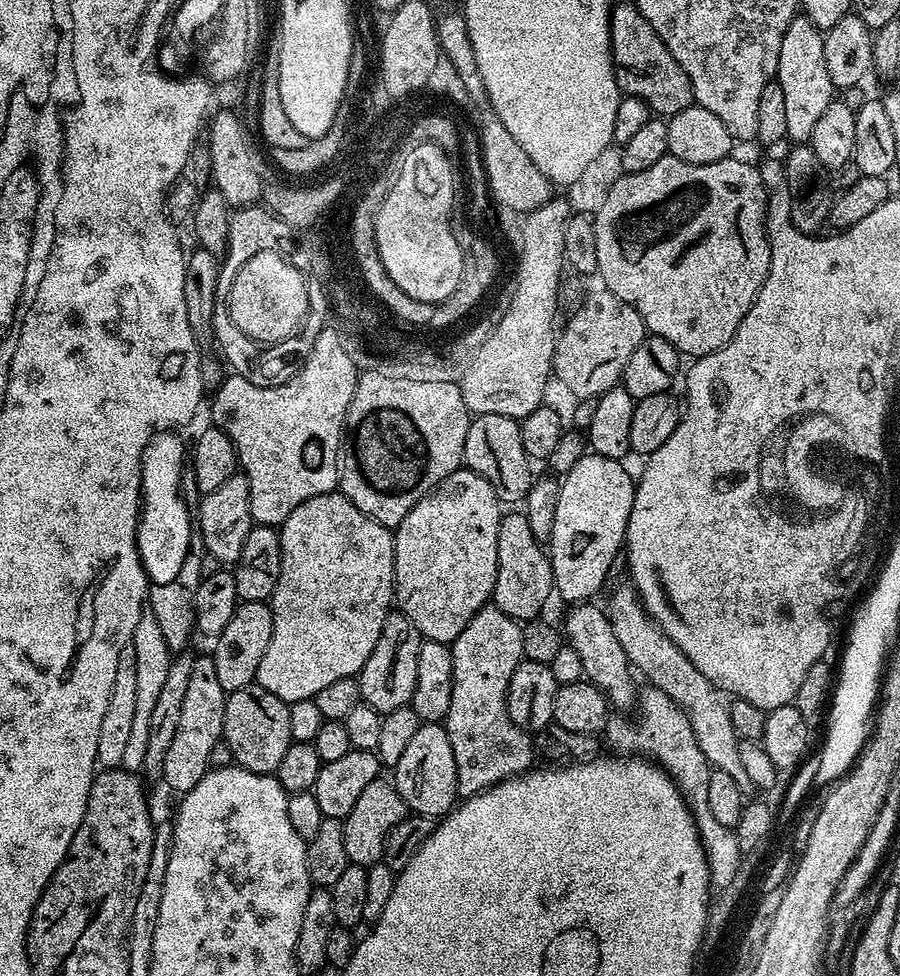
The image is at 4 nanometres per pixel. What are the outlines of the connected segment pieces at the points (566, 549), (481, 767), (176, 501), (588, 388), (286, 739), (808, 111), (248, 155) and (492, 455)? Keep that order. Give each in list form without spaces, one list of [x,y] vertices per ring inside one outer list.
[[[585,454],[574,462],[569,472],[563,473],[558,494],[558,510],[554,510],[554,530],[550,541],[552,583],[557,597],[568,602],[588,602],[604,584],[616,555],[621,555],[624,535],[628,529],[630,510],[634,502],[636,486],[634,476],[624,469],[625,465],[614,458]]]
[[[485,606],[470,618],[466,630],[451,644],[452,693],[448,717],[442,721],[454,746],[458,770],[457,793],[467,798],[501,784],[533,767],[534,740],[523,728],[515,728],[506,710],[510,678],[525,659],[522,627],[494,606]]]
[[[160,430],[148,440],[143,450],[142,470],[140,471],[141,508],[136,522],[136,545],[138,546],[139,560],[143,564],[151,585],[167,584],[176,579],[190,544],[191,528],[194,525],[190,519],[189,505],[181,497],[181,470],[186,465],[186,446],[173,431]]]
[[[592,292],[572,312],[568,321],[563,321],[556,338],[556,349],[552,355],[552,371],[555,379],[561,380],[573,390],[579,399],[590,395],[600,396],[606,390],[617,387],[624,375],[630,354],[646,335],[646,329],[638,310],[613,292]]]
[[[251,683],[224,697],[224,741],[230,746],[232,759],[239,767],[254,774],[274,774],[278,762],[294,743],[290,734],[290,710],[282,698],[270,694],[261,684]]]
[[[797,14],[790,26],[786,26],[782,50],[778,50],[778,66],[774,80],[782,86],[782,95],[786,97],[786,137],[789,141],[811,141],[818,117],[826,111],[826,106],[830,106],[834,98],[830,73],[826,70],[826,58],[822,51],[823,45],[824,32],[814,26],[808,16]]]
[[[217,111],[206,124],[206,153],[210,164],[211,183],[220,191],[222,198],[233,209],[239,210],[255,205],[261,199],[266,187],[265,181],[260,181],[260,168],[256,165],[256,156],[252,153],[252,140],[244,129],[235,111]]]
[[[502,414],[476,416],[466,430],[463,463],[471,472],[478,473],[486,478],[486,482],[490,482],[490,486],[494,486],[501,505],[516,506],[528,497],[534,479],[533,465],[526,450],[522,450],[520,426],[512,417]]]

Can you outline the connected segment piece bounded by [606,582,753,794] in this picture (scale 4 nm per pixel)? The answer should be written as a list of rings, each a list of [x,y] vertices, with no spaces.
[[[623,583],[609,594],[606,611],[608,621],[614,626],[614,638],[618,638],[622,650],[626,650],[629,664],[641,677],[644,675],[648,679],[646,681],[651,687],[660,688],[687,712],[698,746],[711,767],[717,772],[730,774],[730,778],[734,778],[734,782],[738,784],[740,792],[751,793],[752,782],[743,768],[742,758],[738,758],[740,740],[730,722],[729,705],[720,701],[721,693],[705,678],[702,670],[698,670],[686,658],[686,654],[682,654],[682,650],[678,650],[678,646],[674,646],[670,637],[653,622],[631,583]]]

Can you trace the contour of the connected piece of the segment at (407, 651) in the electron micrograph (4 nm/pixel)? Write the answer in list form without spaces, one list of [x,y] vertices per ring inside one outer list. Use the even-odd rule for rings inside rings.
[[[389,614],[382,626],[382,634],[378,634],[378,642],[370,658],[366,658],[366,666],[362,666],[358,677],[361,701],[381,714],[409,707],[418,678],[418,650],[421,643],[420,631],[406,617]]]

